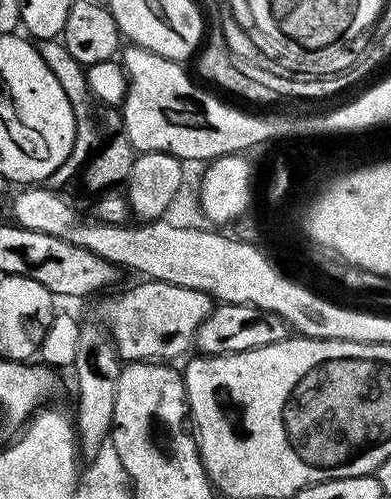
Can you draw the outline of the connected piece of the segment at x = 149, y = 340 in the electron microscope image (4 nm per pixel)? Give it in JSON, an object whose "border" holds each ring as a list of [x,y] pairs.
{"border":[[[143,279],[138,283],[140,285],[135,285],[132,289],[127,289],[124,293],[109,298],[103,305],[104,319],[102,320],[105,322],[107,332],[111,334],[111,340],[114,341],[120,358],[127,363],[132,361],[171,363],[176,360],[174,357],[179,357],[182,353],[190,354],[201,323],[205,323],[205,319],[211,314],[213,298],[207,293],[193,291],[189,287],[177,287],[173,283],[164,281]]]}

